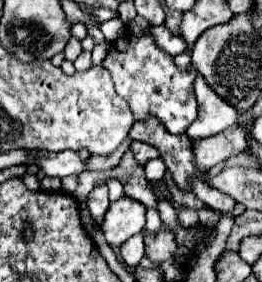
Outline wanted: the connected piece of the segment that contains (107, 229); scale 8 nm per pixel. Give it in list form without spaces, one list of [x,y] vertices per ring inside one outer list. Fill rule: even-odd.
[[[118,199],[110,203],[106,217],[102,221],[102,233],[110,247],[120,247],[132,235],[144,229],[146,207],[134,199]]]

